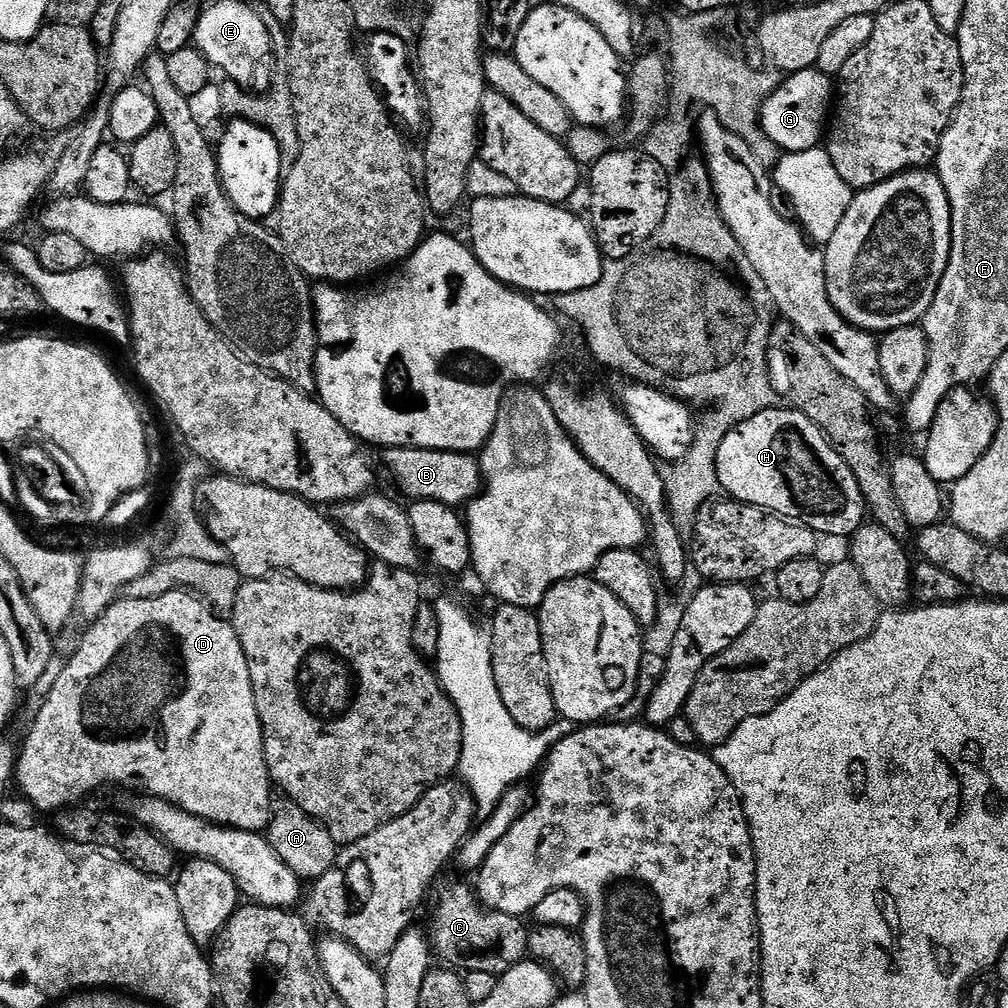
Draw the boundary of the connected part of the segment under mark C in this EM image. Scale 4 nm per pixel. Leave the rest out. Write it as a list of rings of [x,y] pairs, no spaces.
[[[452,884],[442,889],[436,900],[436,909],[432,912],[430,943],[435,955],[444,959],[441,961],[459,966],[464,972],[482,970],[499,974],[510,970],[528,956],[530,928],[524,923],[521,917],[493,912],[491,908],[484,907],[480,897],[469,885],[467,888],[464,884]]]

